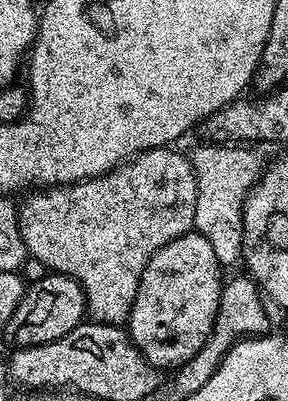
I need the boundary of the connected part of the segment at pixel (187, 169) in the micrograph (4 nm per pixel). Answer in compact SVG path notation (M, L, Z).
M168 145L158 147L157 149L142 151L141 154L136 155L135 158L129 160L128 163L123 163L121 166L115 167L111 171L106 171L103 175L98 175L92 179L82 179L79 183L68 183L58 187L36 190L34 193L26 196L28 199L25 200L23 204L21 202L18 204L19 232L23 238L23 243L27 247L28 256L37 261L41 261L48 272L73 276L81 285L81 289L87 298L87 315L96 323L126 324L127 314L133 309L133 301L137 297L139 278L145 269L145 265L149 265L153 253L157 253L157 249L161 249L169 241L186 235L187 232L192 230L195 226L197 181L195 180L195 174L191 168L190 158L188 158L186 154L182 155L181 152L175 150L179 149Z

